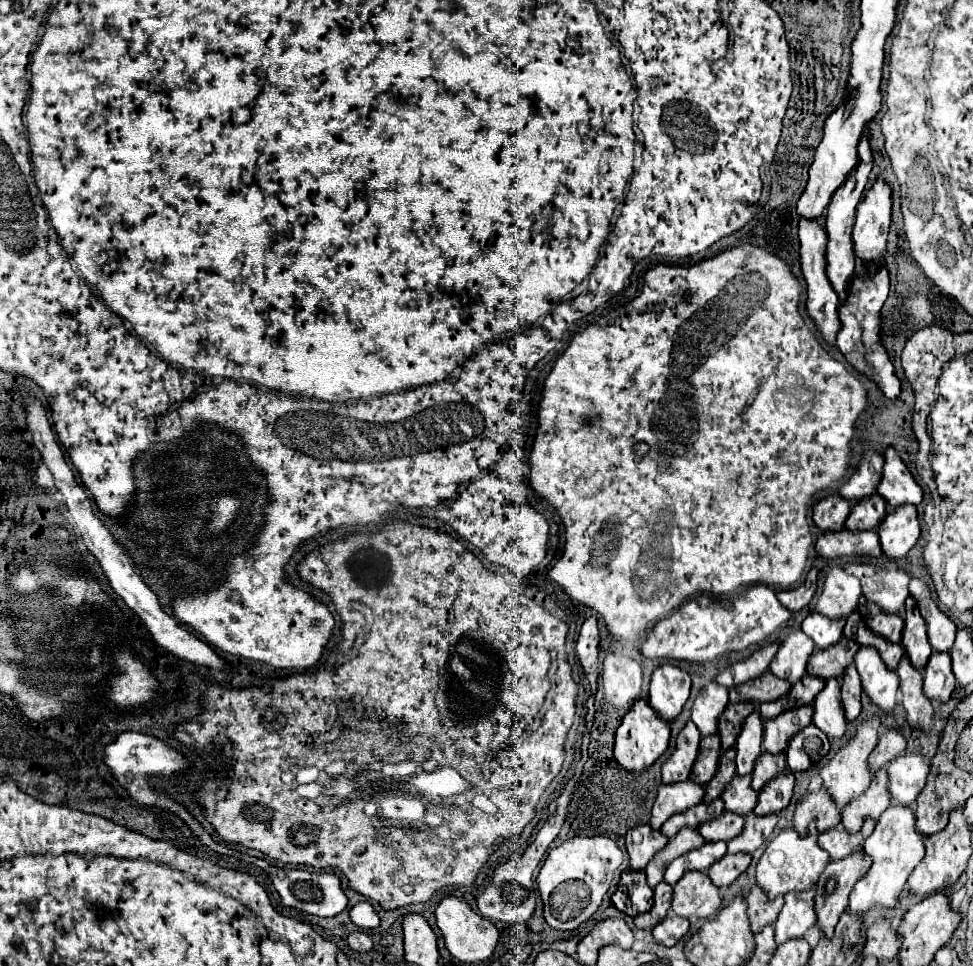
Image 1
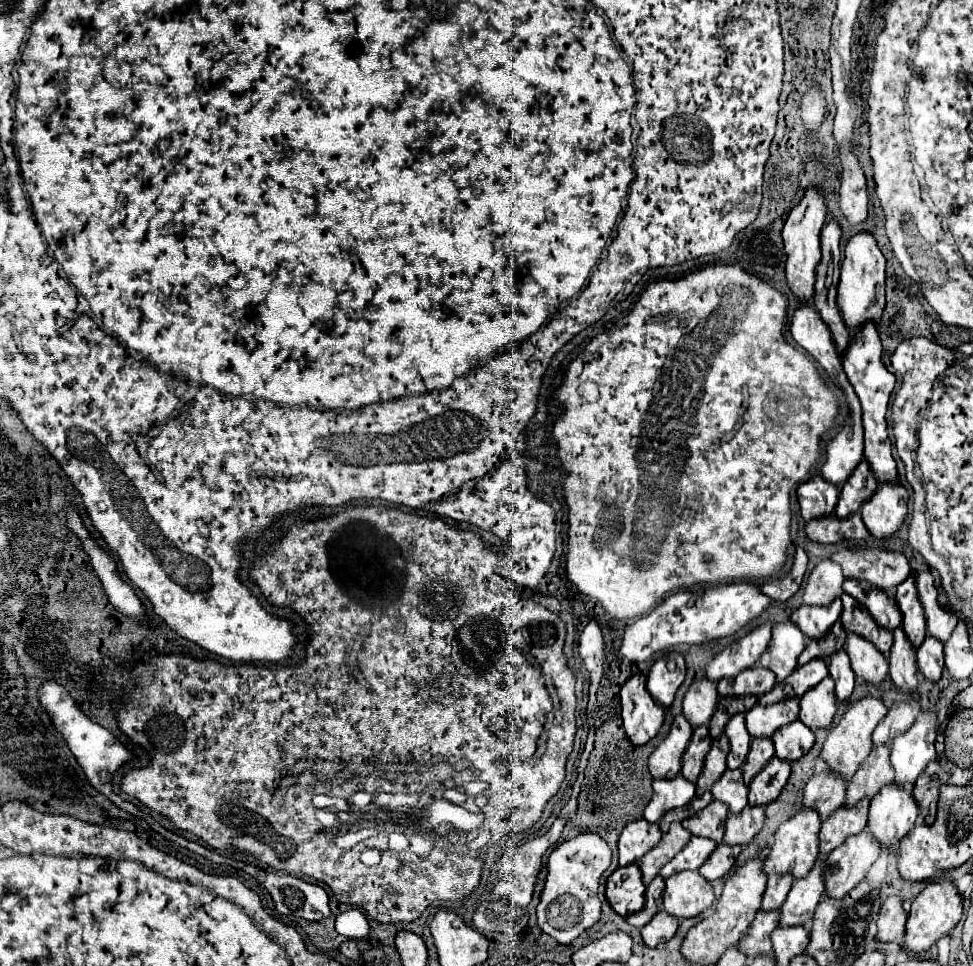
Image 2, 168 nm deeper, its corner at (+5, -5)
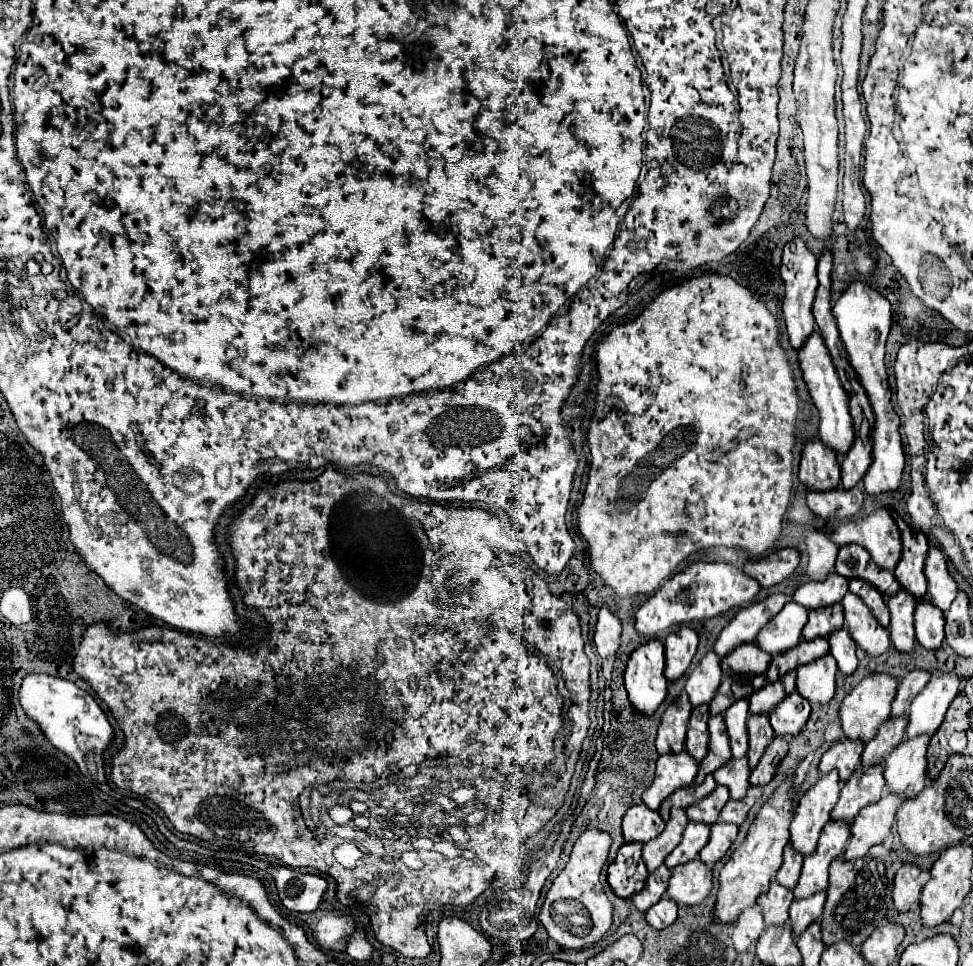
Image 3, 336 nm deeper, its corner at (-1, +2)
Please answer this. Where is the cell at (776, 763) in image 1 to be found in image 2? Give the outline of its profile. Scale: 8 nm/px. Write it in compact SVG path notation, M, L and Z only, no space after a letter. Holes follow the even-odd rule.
M763 738L763 740L753 740L751 742L751 750L749 750L745 766L743 766L743 778L745 778L747 786L765 768L765 764L773 756L775 756L775 746L773 746L771 738Z

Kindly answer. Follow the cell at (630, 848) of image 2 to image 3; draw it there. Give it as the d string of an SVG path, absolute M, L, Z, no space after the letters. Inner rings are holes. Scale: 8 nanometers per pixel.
M637 803L629 807L623 817L623 835L627 843L641 841L647 843L653 837L661 835L665 823L657 811L651 811L645 803Z

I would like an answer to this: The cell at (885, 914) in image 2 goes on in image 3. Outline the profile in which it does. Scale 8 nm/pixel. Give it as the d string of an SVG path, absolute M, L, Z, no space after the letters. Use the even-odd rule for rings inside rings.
M903 863L895 875L893 887L893 903L897 911L909 911L913 903L919 901L921 885L917 881L921 869L915 863Z

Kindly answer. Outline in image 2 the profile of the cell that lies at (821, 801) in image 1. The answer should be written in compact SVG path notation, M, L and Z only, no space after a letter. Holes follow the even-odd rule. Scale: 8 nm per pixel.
M821 772L811 776L805 786L803 806L817 810L821 820L827 820L839 806L845 802L845 782L843 778L835 778L835 774Z

